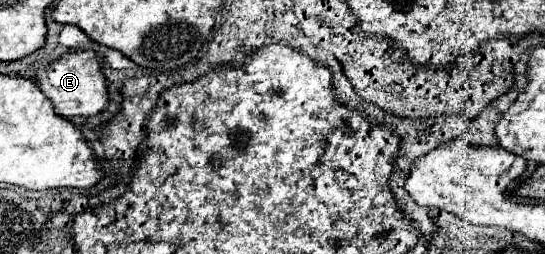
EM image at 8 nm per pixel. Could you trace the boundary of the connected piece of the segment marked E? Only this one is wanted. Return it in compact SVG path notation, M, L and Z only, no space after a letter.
M71 51L61 55L51 65L37 71L37 83L51 99L55 113L61 117L91 117L109 107L107 79L101 71L101 61L95 51Z

